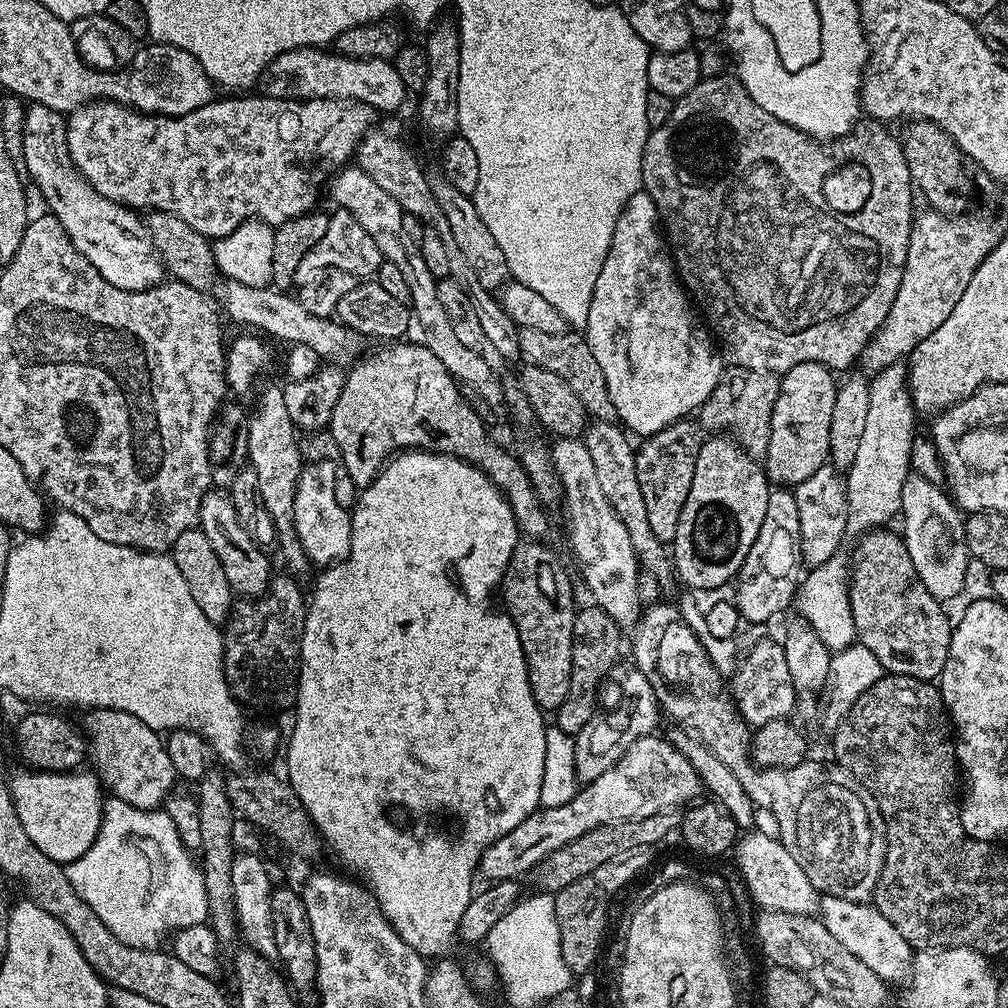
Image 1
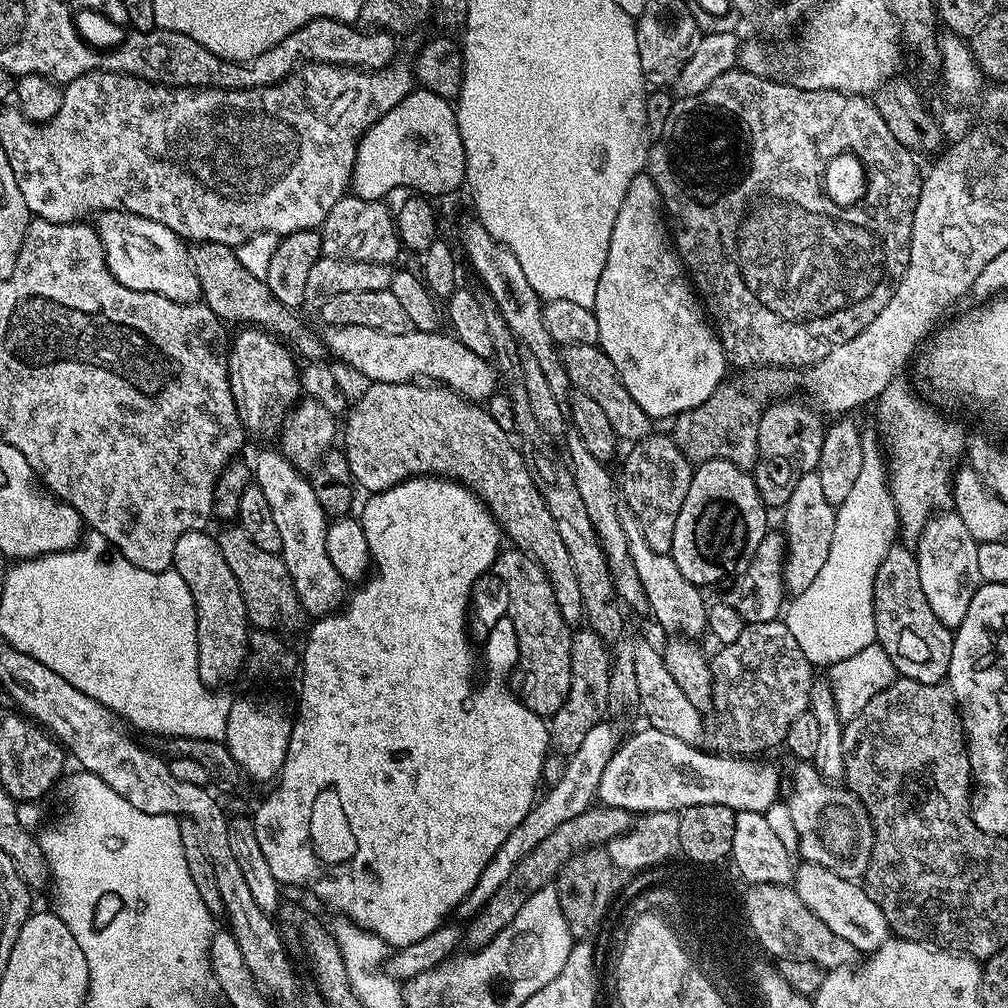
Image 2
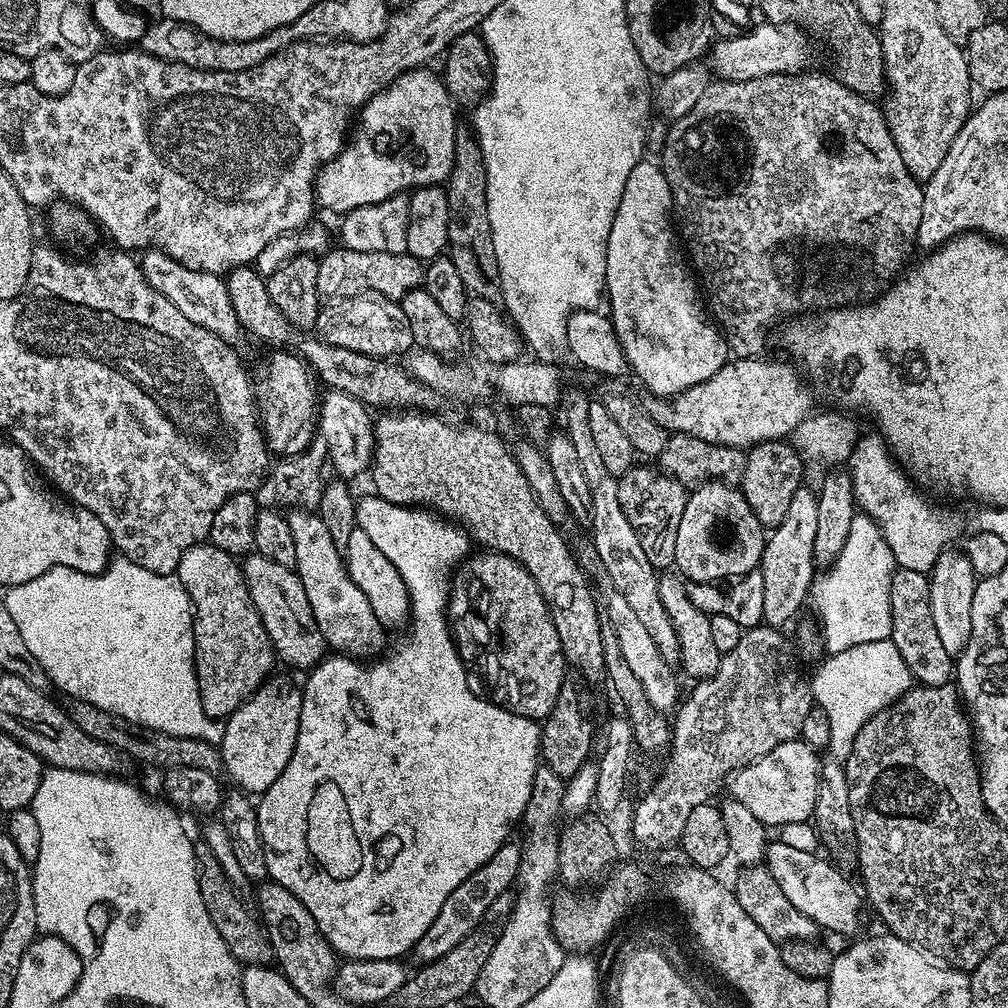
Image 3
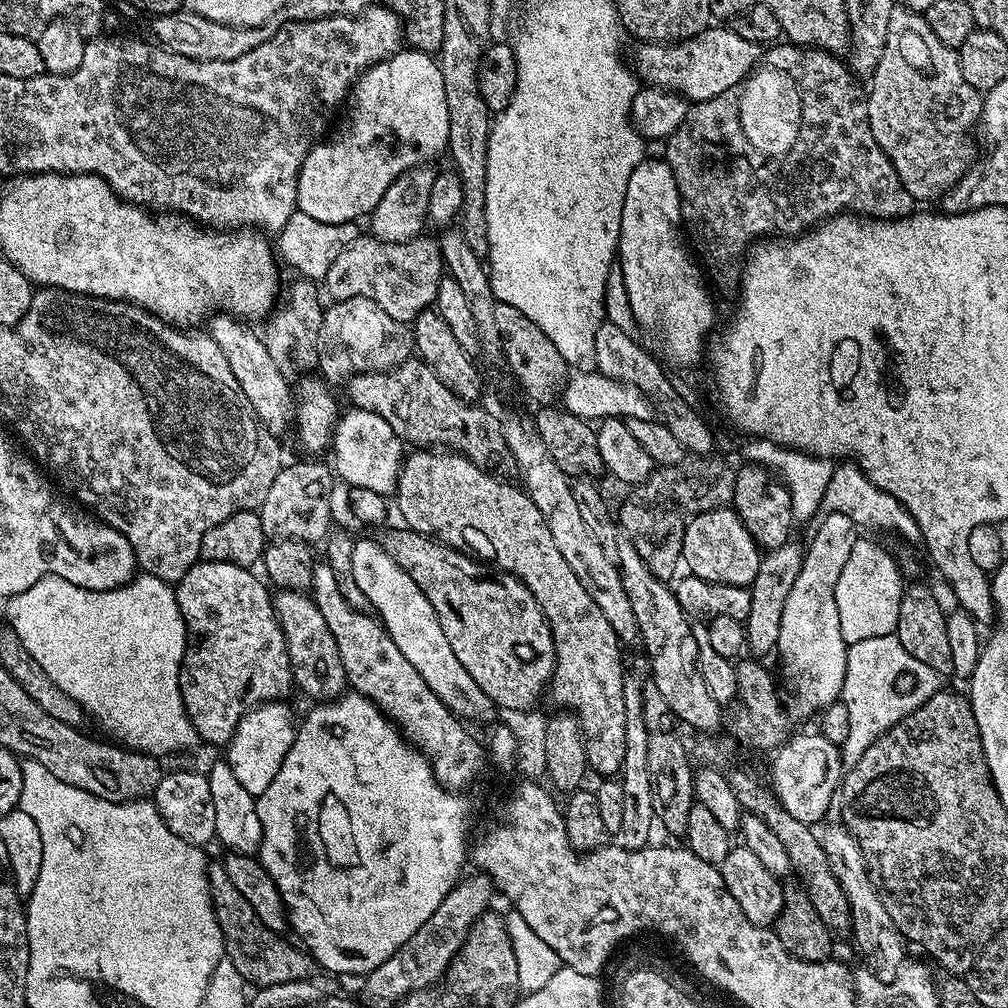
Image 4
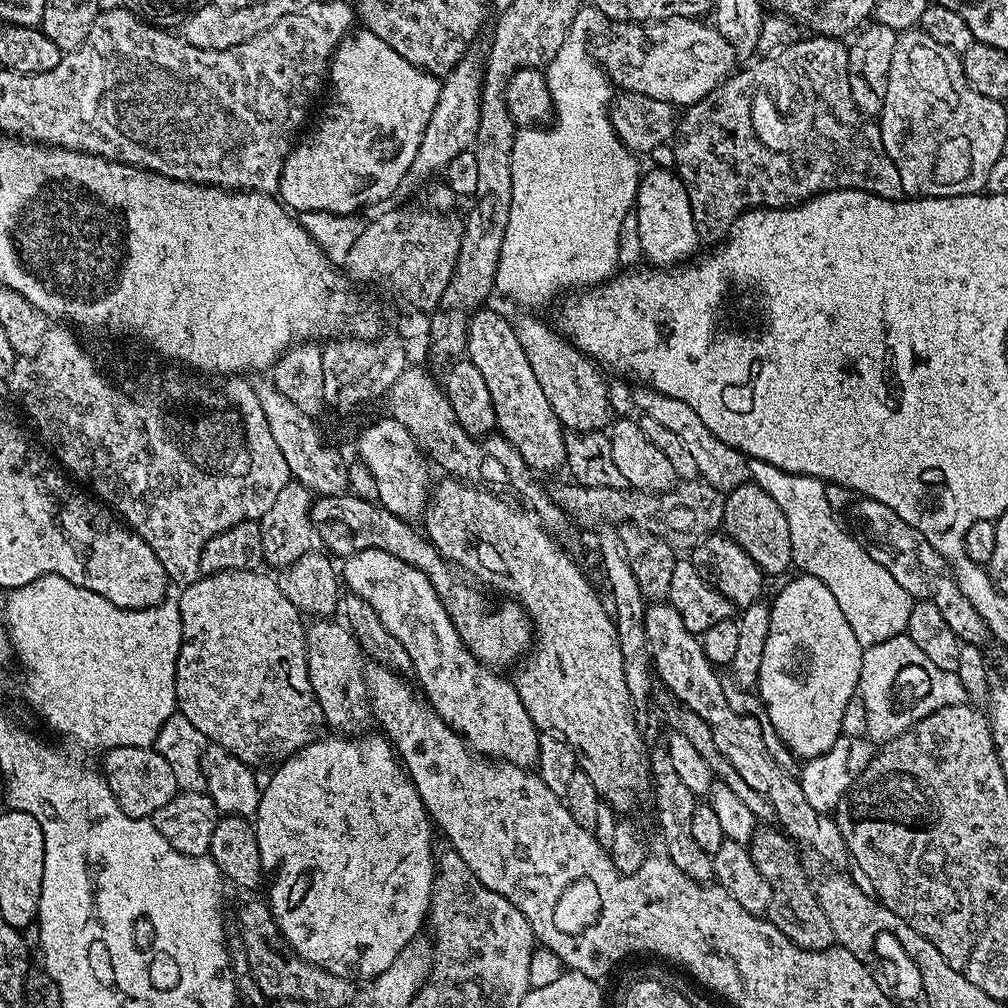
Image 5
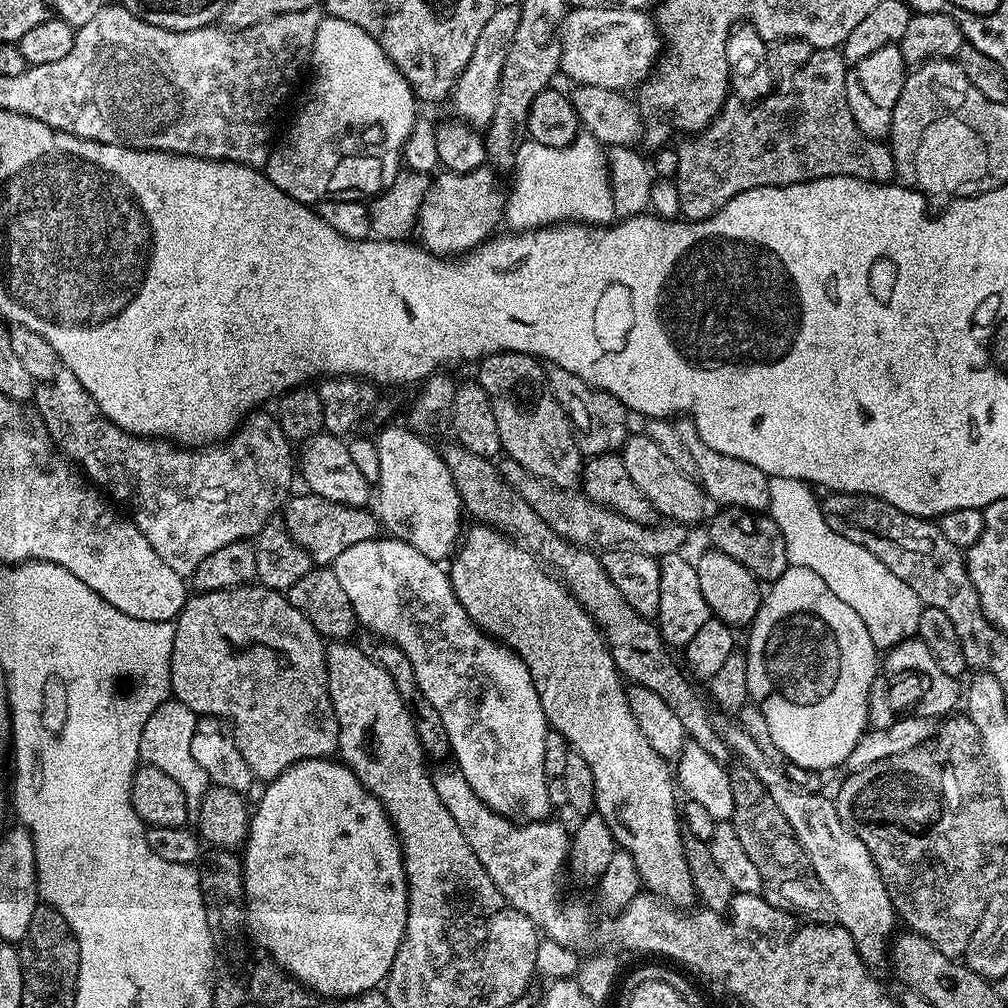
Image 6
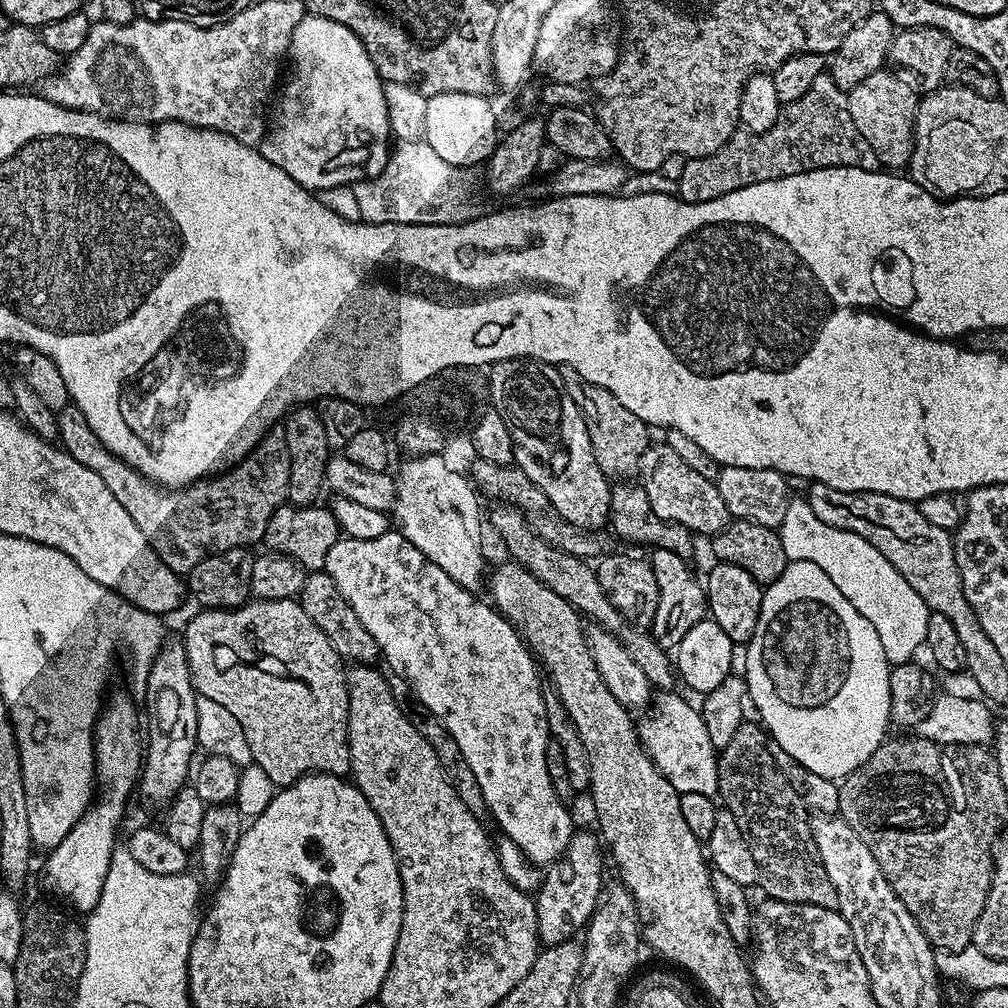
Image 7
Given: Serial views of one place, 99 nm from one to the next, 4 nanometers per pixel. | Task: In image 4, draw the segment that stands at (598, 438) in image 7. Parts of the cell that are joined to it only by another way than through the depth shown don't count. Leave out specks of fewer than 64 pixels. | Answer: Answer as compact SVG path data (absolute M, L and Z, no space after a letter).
M497 302L494 306L494 319L503 344L502 356L508 359L513 374L534 399L540 400L536 402L544 406L551 405L566 379L566 365L558 350L554 350L554 342L550 342L546 334L542 334L542 330L538 330L538 326L534 326L526 314L522 314L522 310L514 310L514 306L509 304Z

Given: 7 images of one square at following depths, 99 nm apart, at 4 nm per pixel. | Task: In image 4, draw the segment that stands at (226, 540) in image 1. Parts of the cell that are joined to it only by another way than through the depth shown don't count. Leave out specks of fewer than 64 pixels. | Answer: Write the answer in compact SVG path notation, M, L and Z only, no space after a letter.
M295 588L277 591L274 603L276 617L286 638L295 687L301 688L306 695L313 696L313 701L316 702L337 699L345 691L348 679L344 673L342 658L338 654L338 642L334 642L334 634L330 634L330 626L326 626L322 610L318 610L307 591Z

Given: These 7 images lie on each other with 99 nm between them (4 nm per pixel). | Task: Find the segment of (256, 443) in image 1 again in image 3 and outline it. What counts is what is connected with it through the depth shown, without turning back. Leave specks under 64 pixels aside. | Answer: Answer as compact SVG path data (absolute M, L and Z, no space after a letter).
M292 510L287 517L290 534L294 534L296 573L306 589L310 610L314 610L314 622L318 622L318 630L322 630L325 645L356 658L372 658L383 653L385 625L374 614L370 598L366 598L366 594L358 590L354 578L350 578L342 549L334 546L334 538L330 538L322 518L312 510Z

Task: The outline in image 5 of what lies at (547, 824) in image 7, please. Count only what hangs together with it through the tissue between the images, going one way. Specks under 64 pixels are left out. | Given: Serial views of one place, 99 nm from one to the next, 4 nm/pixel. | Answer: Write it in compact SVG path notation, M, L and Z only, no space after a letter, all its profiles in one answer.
M362 550L342 564L347 591L358 594L378 612L382 626L406 646L412 672L424 687L427 703L456 731L473 752L520 768L535 765L540 732L534 726L518 690L507 675L487 668L462 642L446 606L438 598L430 578L414 566L386 554L386 550Z

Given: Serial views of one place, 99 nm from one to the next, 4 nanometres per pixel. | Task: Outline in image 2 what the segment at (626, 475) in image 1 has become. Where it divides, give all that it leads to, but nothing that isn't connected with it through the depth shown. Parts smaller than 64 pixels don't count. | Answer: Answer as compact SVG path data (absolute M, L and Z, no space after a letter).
M626 506L618 510L619 522L626 533L626 542L630 549L630 558L634 562L639 581L642 582L643 593L646 594L649 613L668 632L684 632L687 639L697 639L698 635L707 631L708 602L704 600L701 587L696 585L679 570L670 554L662 555L651 550L643 537L638 518Z

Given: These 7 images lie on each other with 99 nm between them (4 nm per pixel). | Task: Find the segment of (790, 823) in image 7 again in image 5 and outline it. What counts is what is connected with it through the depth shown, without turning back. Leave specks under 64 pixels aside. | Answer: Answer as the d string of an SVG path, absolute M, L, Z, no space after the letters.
M761 827L752 836L750 851L754 858L754 866L758 866L762 878L770 882L772 891L772 908L774 923L786 938L790 938L798 947L806 950L830 948L836 944L834 930L830 930L830 922L826 914L822 914L820 903L816 901L816 889L813 881L808 881L808 872L800 861L797 845L779 827Z

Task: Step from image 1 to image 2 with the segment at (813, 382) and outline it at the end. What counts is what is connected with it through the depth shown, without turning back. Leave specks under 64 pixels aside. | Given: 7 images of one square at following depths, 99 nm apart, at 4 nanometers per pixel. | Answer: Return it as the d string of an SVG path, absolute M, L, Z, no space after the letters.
M772 404L761 411L758 426L758 462L754 469L754 479L764 507L769 510L783 509L784 504L790 502L790 493L794 491L794 486L798 486L798 478L802 478L806 472L816 471L818 466L826 424L825 421L820 421L821 413L815 407L805 404Z

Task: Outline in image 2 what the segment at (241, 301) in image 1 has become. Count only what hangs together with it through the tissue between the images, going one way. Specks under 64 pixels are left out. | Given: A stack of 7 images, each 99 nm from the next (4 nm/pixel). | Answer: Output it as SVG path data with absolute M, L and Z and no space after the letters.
M333 324L323 330L325 349L333 352L342 363L349 364L354 371L361 372L365 381L378 384L435 382L473 402L484 402L497 395L498 372L493 361L474 354L474 350L466 350L460 340L451 334L443 336L443 331L406 330L402 334L386 334L370 326L353 324Z

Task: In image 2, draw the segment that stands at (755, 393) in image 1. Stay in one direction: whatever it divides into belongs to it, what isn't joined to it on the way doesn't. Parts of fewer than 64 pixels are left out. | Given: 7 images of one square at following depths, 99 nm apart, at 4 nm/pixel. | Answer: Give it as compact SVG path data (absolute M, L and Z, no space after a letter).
M725 382L702 406L681 412L670 429L678 450L693 466L711 460L729 460L744 472L752 472L758 462L758 426L762 404L736 384Z

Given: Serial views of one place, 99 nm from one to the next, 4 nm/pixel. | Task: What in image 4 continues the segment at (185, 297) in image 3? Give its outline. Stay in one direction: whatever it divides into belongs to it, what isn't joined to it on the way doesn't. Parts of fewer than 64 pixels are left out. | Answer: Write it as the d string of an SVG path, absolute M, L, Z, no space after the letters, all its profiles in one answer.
M232 318L223 319L213 319L207 325L208 335L214 338L214 342L218 342L222 354L226 354L226 362L230 362L230 370L234 378L238 378L238 386L242 386L242 394L250 398L250 406L254 406L254 414L258 414L258 418L264 423L270 435L283 437L283 432L293 427L296 414L294 388L289 377L284 376L282 370L278 370L278 365L270 359L270 350L266 350L261 333L257 329L256 332L252 329L255 327Z

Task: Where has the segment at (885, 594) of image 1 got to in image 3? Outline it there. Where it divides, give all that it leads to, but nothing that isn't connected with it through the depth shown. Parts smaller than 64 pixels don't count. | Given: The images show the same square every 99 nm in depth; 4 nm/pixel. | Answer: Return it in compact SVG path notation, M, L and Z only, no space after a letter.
M897 568L890 582L890 614L892 635L890 639L898 646L898 654L910 666L913 677L921 685L942 686L954 676L954 658L942 647L942 637L934 626L934 614L930 614L929 577L918 570Z

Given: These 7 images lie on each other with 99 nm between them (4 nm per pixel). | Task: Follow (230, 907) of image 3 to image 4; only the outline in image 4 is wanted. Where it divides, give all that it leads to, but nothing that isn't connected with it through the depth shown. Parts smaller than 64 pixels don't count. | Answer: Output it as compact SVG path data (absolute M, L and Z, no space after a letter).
M209 863L208 885L216 921L222 930L226 954L230 954L234 970L238 970L238 974L245 982L249 985L254 984L253 986L268 987L271 984L294 982L313 975L312 957L295 943L292 945L290 941L284 940L288 938L281 933L262 926L262 918L254 914L250 902L246 902L246 898L242 898L242 893L234 887L234 882L230 882L230 874L226 874L223 863Z

